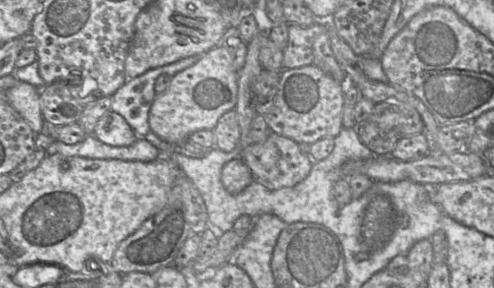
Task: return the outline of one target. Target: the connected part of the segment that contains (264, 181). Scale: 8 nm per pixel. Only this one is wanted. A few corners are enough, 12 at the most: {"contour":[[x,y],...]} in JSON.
{"contour":[[273,132],[243,148],[253,181],[268,190],[297,185],[314,164]]}

